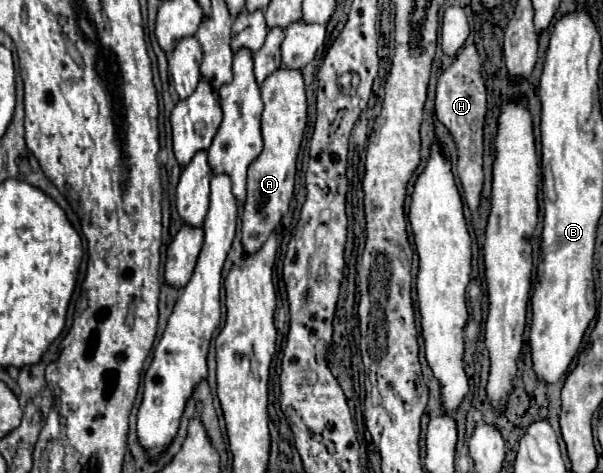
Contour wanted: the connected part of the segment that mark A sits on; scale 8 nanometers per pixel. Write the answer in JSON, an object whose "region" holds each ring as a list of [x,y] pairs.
{"region":[[[279,68],[261,84],[261,96],[265,104],[261,116],[261,132],[265,146],[259,158],[249,166],[249,176],[247,176],[247,202],[241,222],[241,244],[245,254],[259,252],[263,242],[271,236],[271,232],[279,226],[283,214],[289,210],[289,202],[293,196],[297,154],[307,126],[305,86],[299,70]]]}

